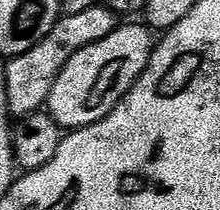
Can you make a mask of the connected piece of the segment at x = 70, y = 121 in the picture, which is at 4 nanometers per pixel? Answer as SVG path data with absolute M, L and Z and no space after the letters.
M117 25L116 30L106 36L106 40L98 40L98 44L82 48L82 52L75 54L64 65L48 97L47 113L68 132L101 122L142 76L153 49L154 34L147 25Z

